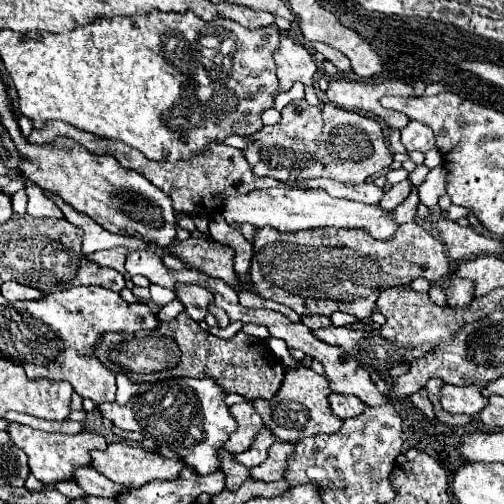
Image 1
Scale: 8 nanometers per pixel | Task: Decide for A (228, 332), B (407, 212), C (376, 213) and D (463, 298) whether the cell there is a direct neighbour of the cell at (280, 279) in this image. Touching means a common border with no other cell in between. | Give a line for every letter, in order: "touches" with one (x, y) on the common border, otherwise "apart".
A: apart
B: touches (407, 222)
C: touches (332, 227)
D: touches (448, 282)

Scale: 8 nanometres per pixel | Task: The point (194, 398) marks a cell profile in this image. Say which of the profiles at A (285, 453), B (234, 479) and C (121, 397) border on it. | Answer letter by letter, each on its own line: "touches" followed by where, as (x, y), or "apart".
A: apart
B: touches (219, 458)
C: touches (128, 398)

